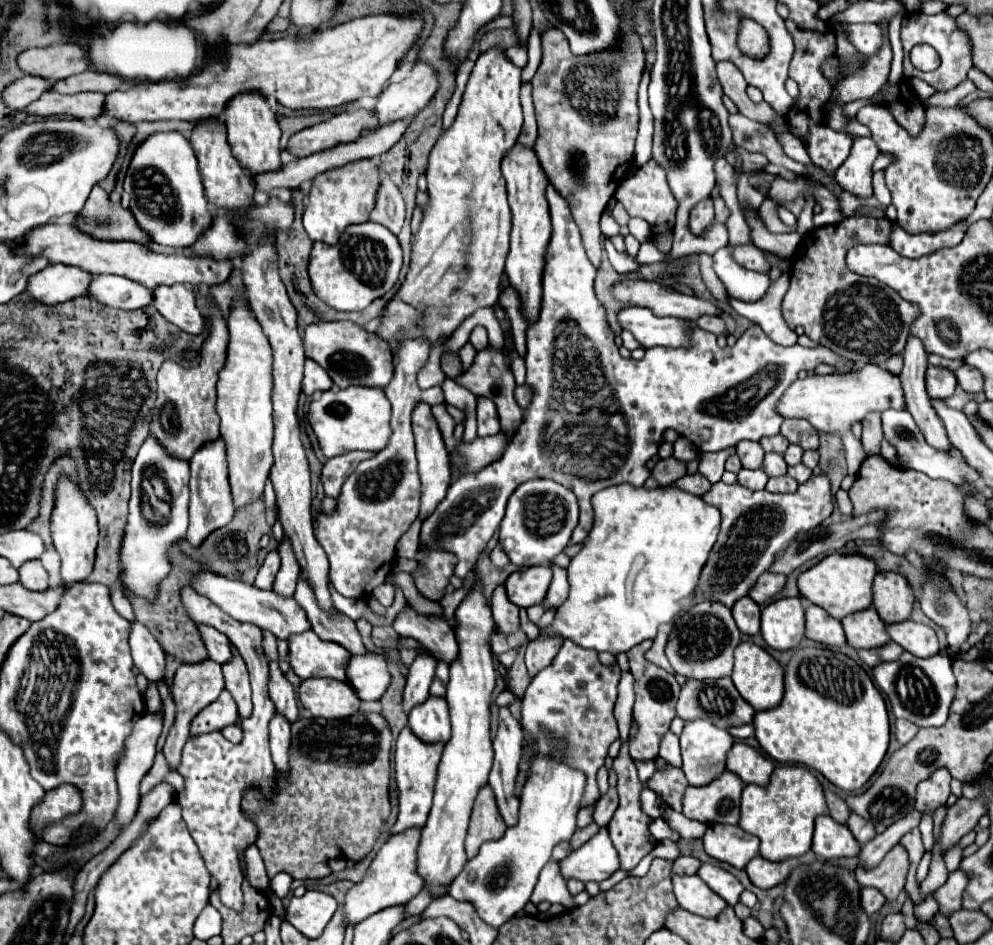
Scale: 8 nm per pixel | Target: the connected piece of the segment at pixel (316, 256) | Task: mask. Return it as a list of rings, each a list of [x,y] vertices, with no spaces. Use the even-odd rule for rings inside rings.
[[[374,221],[350,225],[340,235],[340,241],[336,245],[314,243],[312,253],[310,253],[310,281],[314,283],[314,293],[324,303],[328,303],[330,307],[334,307],[338,311],[362,311],[374,299],[386,295],[398,281],[400,267],[402,267],[402,249],[400,249],[396,235],[392,231],[388,231],[384,225],[378,225]]]

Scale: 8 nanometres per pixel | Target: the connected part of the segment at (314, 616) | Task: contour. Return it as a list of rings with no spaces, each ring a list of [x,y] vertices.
[[[300,577],[298,581],[298,587],[296,587],[296,593],[294,593],[294,599],[298,599],[298,603],[302,603],[310,623],[312,623],[312,631],[324,639],[324,641],[334,641],[342,647],[346,647],[346,651],[350,655],[364,655],[368,649],[364,647],[362,639],[360,639],[360,633],[356,629],[356,623],[352,619],[348,619],[346,615],[338,615],[338,617],[330,617],[326,615],[316,599],[314,599],[314,593],[310,591],[310,583],[306,583],[306,579]]]

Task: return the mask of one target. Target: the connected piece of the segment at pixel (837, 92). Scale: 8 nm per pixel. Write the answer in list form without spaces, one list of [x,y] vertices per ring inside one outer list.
[[[880,21],[878,27],[882,29],[884,43],[878,49],[876,55],[872,55],[866,61],[866,67],[853,76],[838,83],[838,87],[832,89],[830,101],[826,103],[826,111],[830,109],[830,103],[850,103],[856,99],[870,99],[887,82],[893,58],[892,49],[886,35],[888,35],[888,21]]]

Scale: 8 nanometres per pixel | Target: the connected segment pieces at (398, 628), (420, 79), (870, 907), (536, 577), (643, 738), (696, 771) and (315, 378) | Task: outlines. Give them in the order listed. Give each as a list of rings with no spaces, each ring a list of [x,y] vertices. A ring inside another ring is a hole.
[[[406,607],[396,621],[394,631],[402,637],[414,637],[422,643],[426,651],[430,651],[438,661],[452,663],[458,659],[458,643],[452,627],[438,617],[418,615],[412,607]]]
[[[418,61],[410,77],[398,83],[390,83],[382,91],[374,111],[380,123],[404,119],[406,115],[416,115],[418,111],[422,111],[436,91],[438,91],[436,69],[430,63]]]
[[[864,887],[862,889],[862,907],[868,915],[874,915],[876,911],[880,911],[880,907],[886,903],[886,897],[874,889],[874,887]]]
[[[538,565],[538,567],[526,567],[520,571],[514,571],[506,579],[506,591],[508,599],[518,605],[518,607],[532,607],[540,605],[548,585],[552,581],[552,569],[548,565]]]
[[[644,641],[638,647],[632,647],[626,655],[630,661],[630,673],[634,677],[634,693],[636,693],[636,705],[634,705],[634,721],[636,721],[636,735],[630,739],[630,757],[632,759],[656,759],[658,757],[658,745],[662,735],[670,729],[672,719],[676,717],[676,701],[680,693],[680,685],[674,675],[666,673],[658,665],[652,665],[644,653],[650,649],[652,641]]]
[[[694,719],[684,725],[680,735],[682,747],[682,771],[690,785],[708,785],[726,769],[726,753],[734,745],[734,737],[726,731],[710,723],[708,719]]]
[[[306,359],[306,367],[304,367],[304,379],[302,379],[302,391],[306,395],[314,395],[316,391],[326,391],[330,389],[334,383],[328,377],[328,373],[314,363],[312,359]]]

